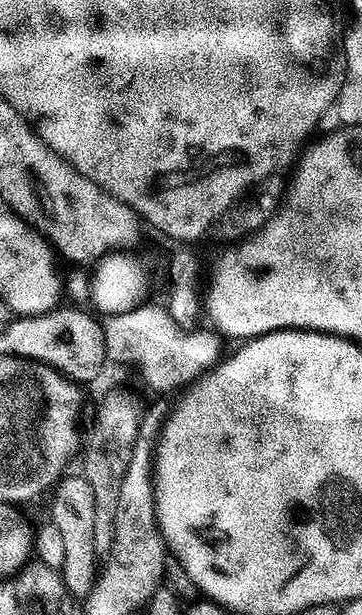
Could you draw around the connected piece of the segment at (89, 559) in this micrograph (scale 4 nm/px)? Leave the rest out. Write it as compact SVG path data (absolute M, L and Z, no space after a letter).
M81 473L63 474L53 488L54 504L50 507L49 518L60 529L60 537L64 540L64 565L61 567L62 580L71 595L86 597L94 585L94 580L99 574L99 559L95 546L95 498L92 485L88 483L85 475Z

